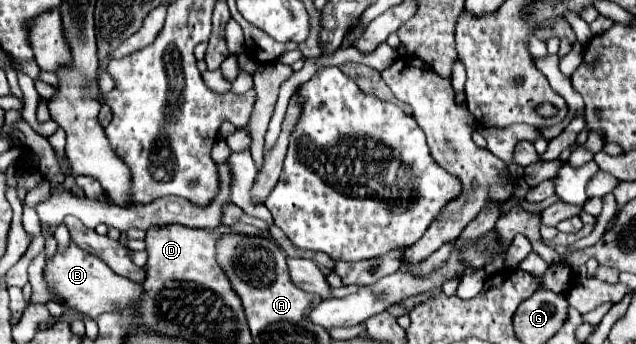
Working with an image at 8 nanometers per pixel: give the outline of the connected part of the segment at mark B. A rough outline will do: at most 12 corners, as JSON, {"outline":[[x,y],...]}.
{"outline":[[45,240],[47,290],[97,318],[139,300],[117,276],[73,240]]}

